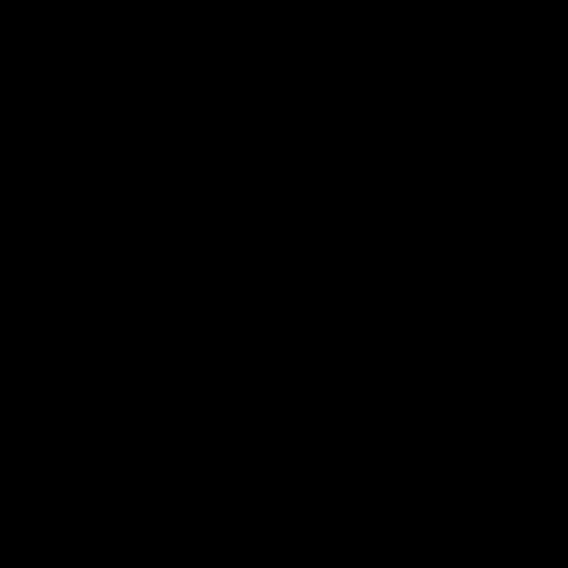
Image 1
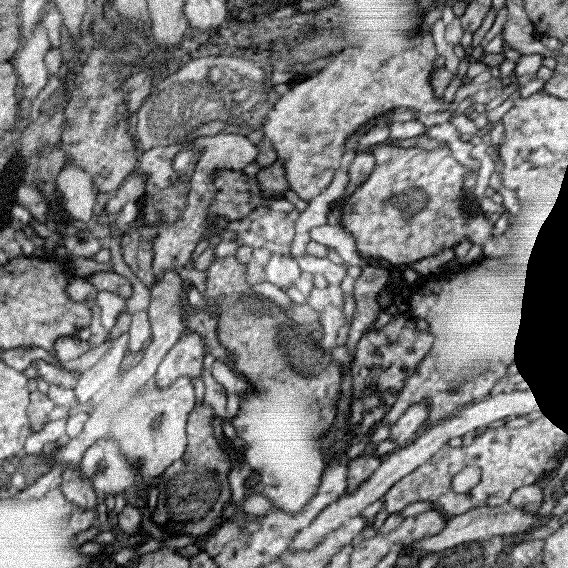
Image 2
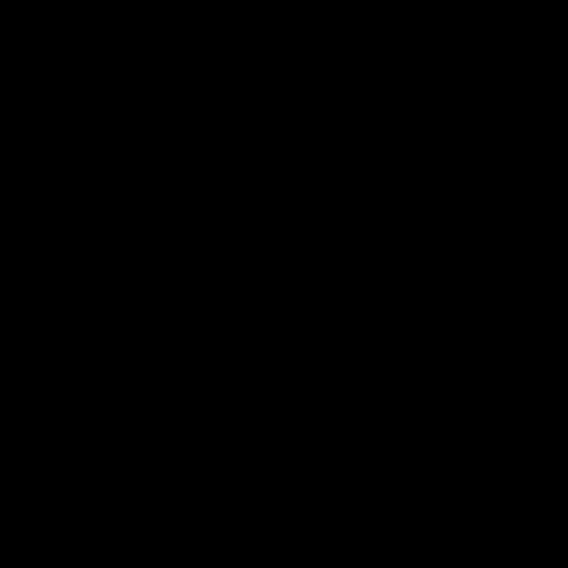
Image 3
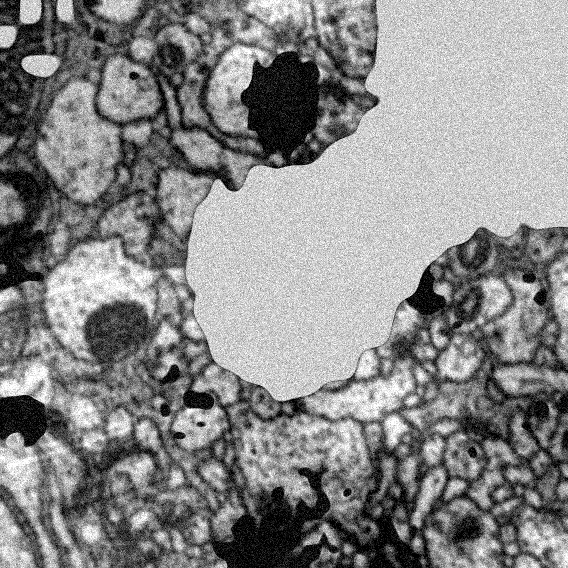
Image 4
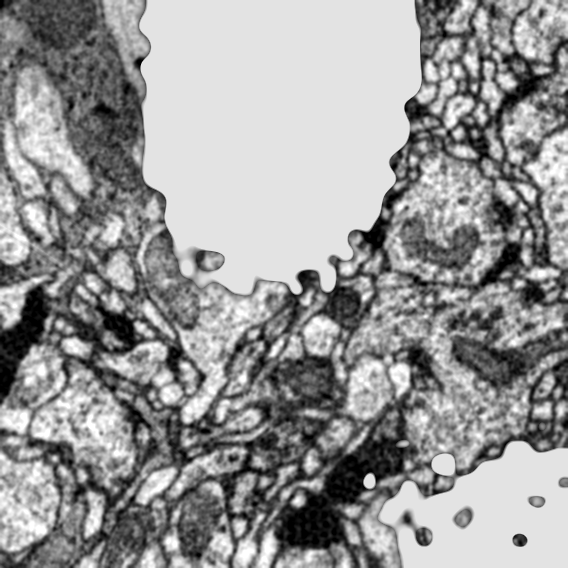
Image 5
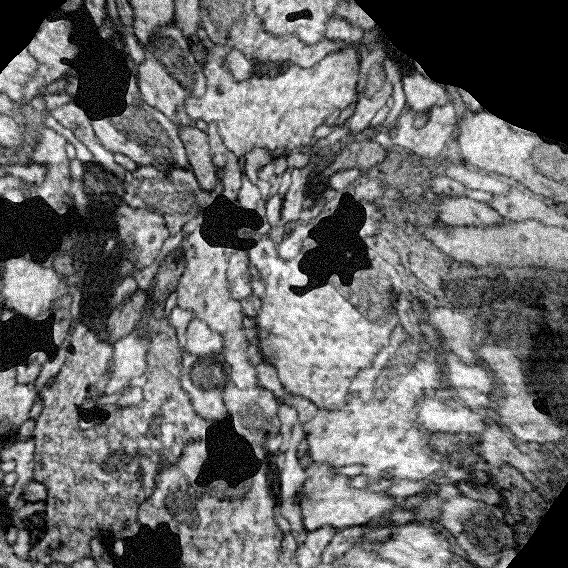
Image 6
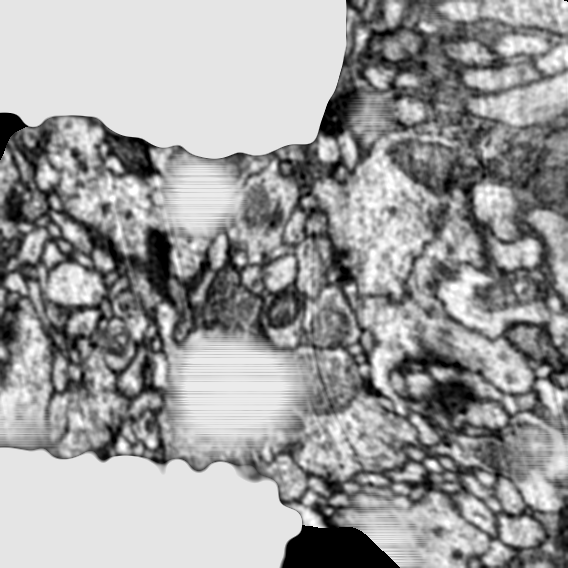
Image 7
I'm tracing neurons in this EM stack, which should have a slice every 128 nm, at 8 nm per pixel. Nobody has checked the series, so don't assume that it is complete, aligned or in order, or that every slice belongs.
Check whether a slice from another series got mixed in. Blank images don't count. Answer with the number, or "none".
4

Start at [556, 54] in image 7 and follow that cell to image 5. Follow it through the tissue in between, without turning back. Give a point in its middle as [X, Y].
[26, 174]

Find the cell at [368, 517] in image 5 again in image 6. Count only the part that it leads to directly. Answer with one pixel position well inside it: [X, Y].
[31, 291]

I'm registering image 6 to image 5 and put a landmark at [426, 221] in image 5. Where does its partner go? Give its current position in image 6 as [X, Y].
[237, 501]

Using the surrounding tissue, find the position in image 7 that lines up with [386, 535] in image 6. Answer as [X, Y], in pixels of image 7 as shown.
[525, 433]

